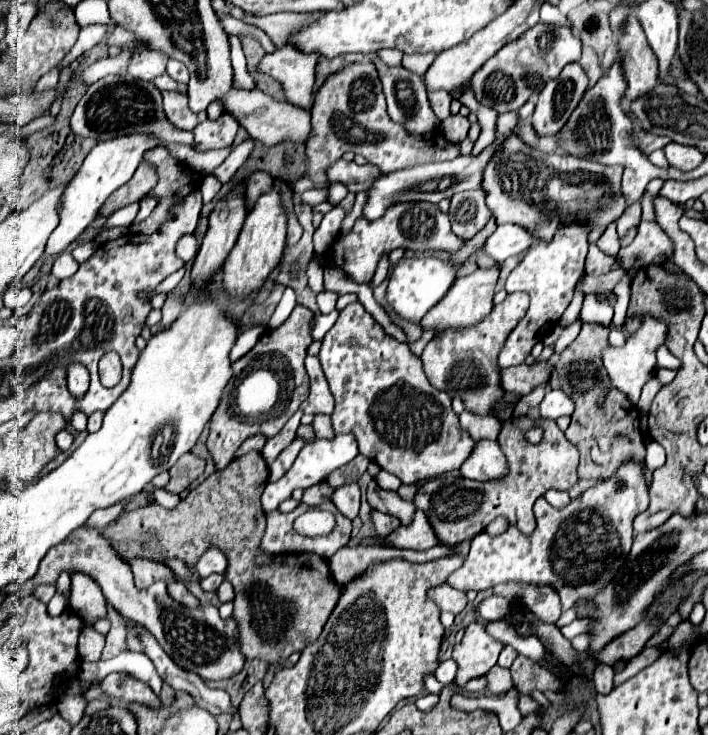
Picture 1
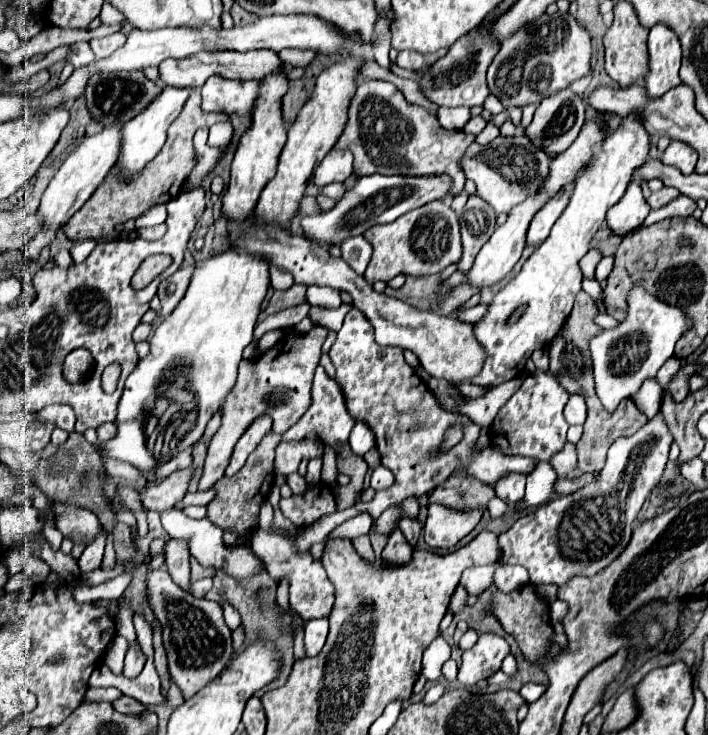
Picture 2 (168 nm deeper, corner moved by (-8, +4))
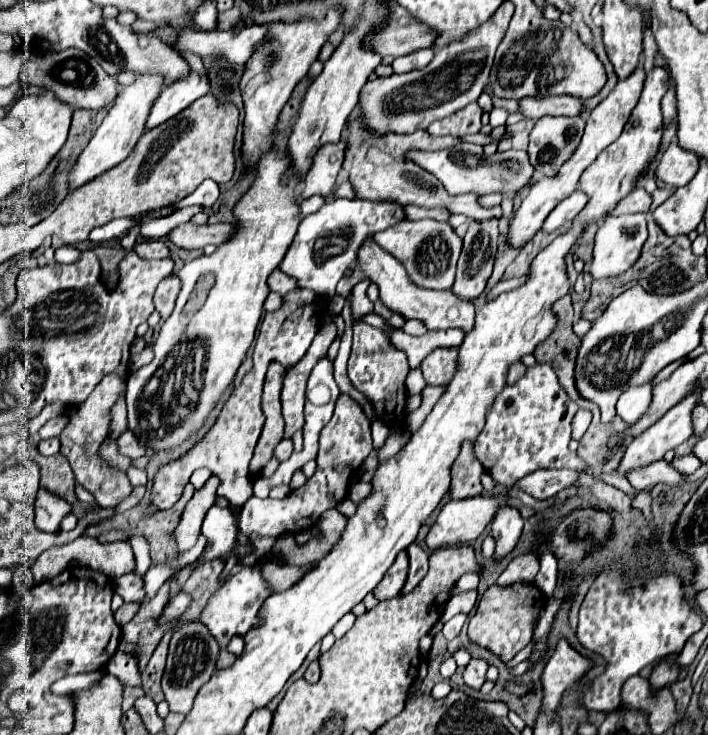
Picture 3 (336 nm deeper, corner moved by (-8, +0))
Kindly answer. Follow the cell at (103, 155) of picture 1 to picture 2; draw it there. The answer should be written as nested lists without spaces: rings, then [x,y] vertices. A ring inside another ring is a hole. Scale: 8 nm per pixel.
[[[165,86],[161,90],[161,94],[141,114],[137,114],[135,118],[131,118],[123,126],[123,152],[119,156],[119,164],[113,168],[113,172],[121,174],[123,178],[131,178],[139,170],[145,168],[145,164],[165,144],[165,132],[167,132],[169,124],[177,118],[177,114],[181,112],[181,108],[183,108],[183,104],[185,104],[185,100],[189,98],[191,92],[193,92],[193,88],[171,88],[171,86]]]

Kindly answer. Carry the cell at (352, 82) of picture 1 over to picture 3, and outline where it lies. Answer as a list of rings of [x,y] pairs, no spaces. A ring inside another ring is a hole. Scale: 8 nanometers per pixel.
[[[359,116],[349,122],[347,126],[347,152],[345,152],[345,164],[343,170],[349,176],[349,182],[355,188],[355,194],[359,198],[367,200],[395,200],[399,204],[415,204],[421,208],[447,208],[451,214],[467,214],[471,220],[487,220],[487,218],[501,218],[501,208],[495,206],[491,210],[485,210],[477,204],[475,194],[461,194],[453,196],[449,194],[435,176],[431,176],[427,170],[419,168],[413,160],[407,160],[407,152],[411,150],[443,150],[453,148],[461,142],[461,138],[453,136],[441,136],[435,138],[429,132],[413,132],[413,134],[395,134],[389,132],[387,136],[367,136],[363,132],[363,120]]]

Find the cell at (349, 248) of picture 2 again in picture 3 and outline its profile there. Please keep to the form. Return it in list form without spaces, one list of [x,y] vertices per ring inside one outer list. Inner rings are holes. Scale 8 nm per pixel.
[[[365,278],[361,282],[357,282],[357,286],[353,288],[353,320],[359,320],[363,314],[373,312],[373,304],[367,298],[367,288],[369,288],[371,280]]]

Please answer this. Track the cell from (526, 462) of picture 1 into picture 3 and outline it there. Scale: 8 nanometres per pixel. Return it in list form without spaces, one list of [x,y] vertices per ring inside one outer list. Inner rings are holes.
[[[473,442],[463,444],[457,460],[451,466],[451,488],[449,496],[453,500],[463,500],[463,498],[473,498],[483,494],[483,484],[481,484],[481,474],[485,472],[483,464],[475,458],[473,452]]]

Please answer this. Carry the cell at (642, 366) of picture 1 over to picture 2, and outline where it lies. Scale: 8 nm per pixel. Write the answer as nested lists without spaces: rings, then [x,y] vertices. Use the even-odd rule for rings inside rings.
[[[635,286],[627,294],[627,316],[615,328],[603,330],[589,342],[595,392],[607,412],[613,412],[623,398],[633,396],[645,378],[655,378],[657,370],[673,356],[677,340],[691,328],[691,318],[677,306],[669,306],[659,298]]]

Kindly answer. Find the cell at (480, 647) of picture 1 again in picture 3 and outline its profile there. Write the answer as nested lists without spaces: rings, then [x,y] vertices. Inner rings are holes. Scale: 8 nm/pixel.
[[[471,658],[471,662],[463,670],[465,684],[469,688],[473,688],[473,690],[479,690],[483,686],[483,682],[485,682],[487,668],[489,668],[489,662],[487,660],[483,660],[483,658]]]

